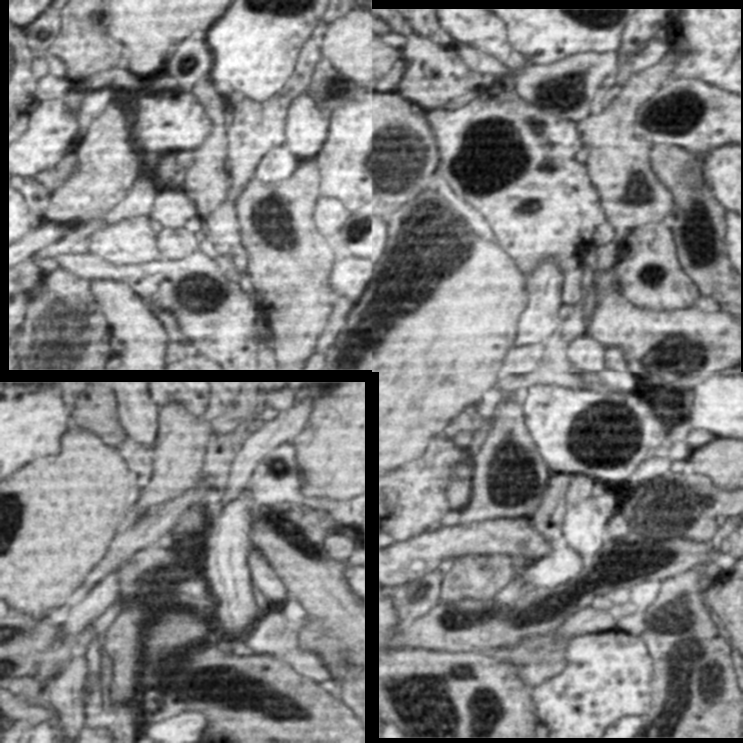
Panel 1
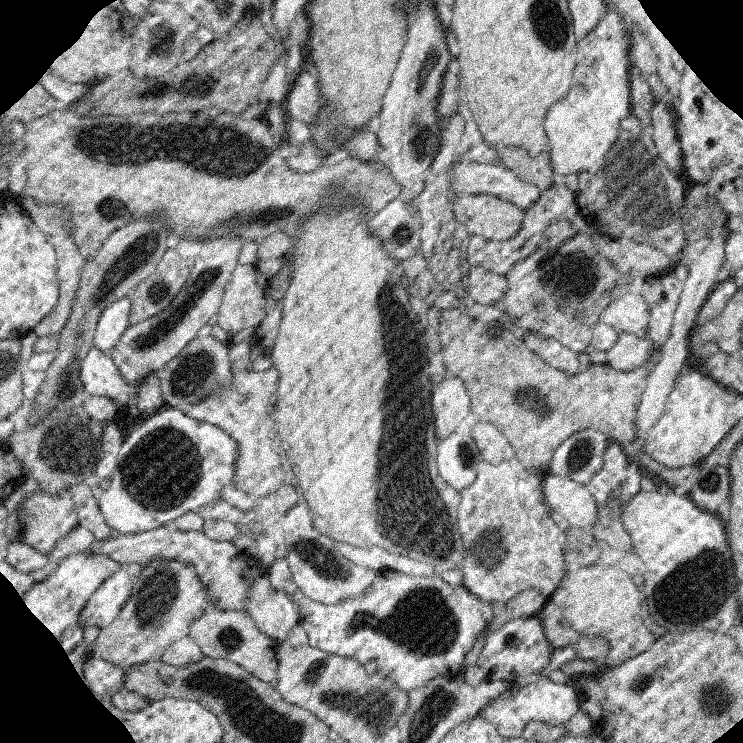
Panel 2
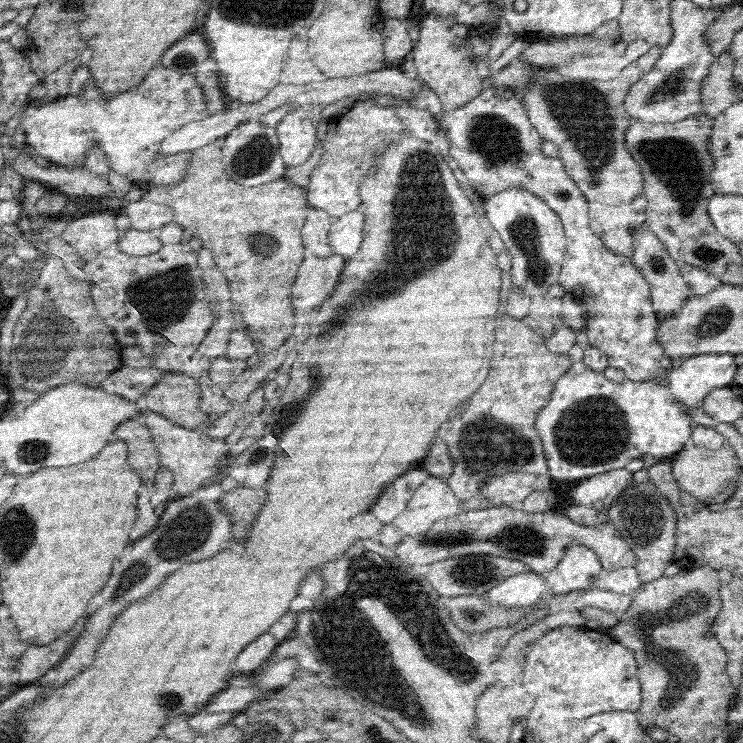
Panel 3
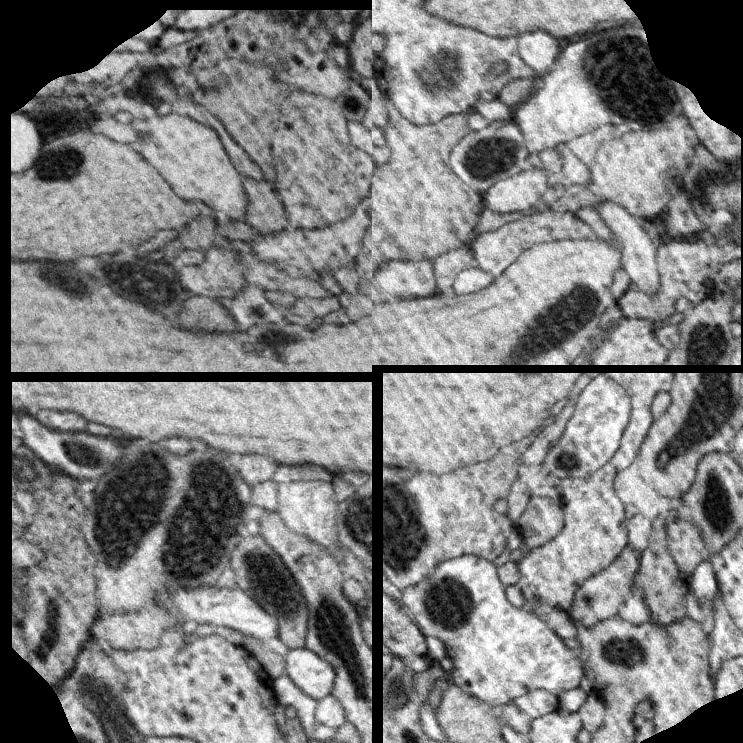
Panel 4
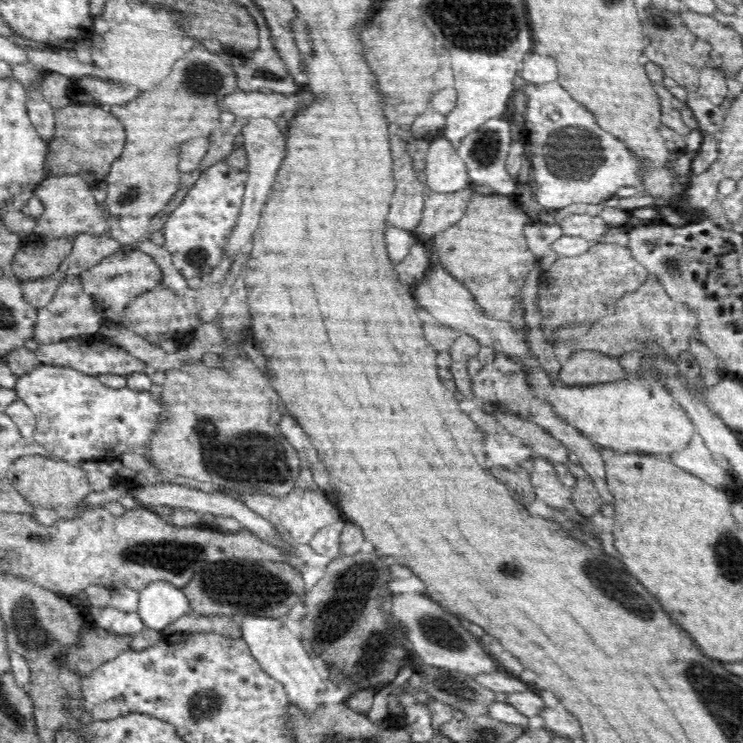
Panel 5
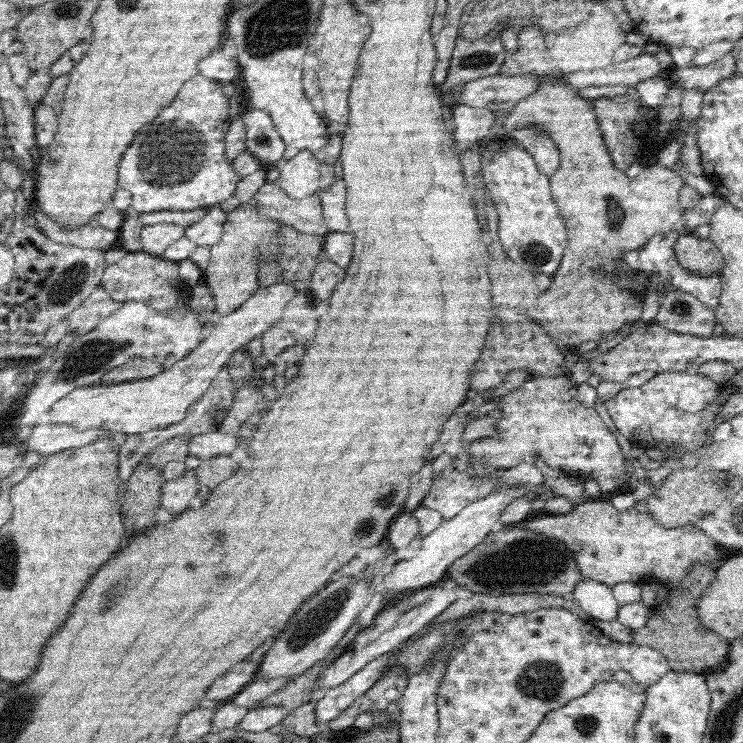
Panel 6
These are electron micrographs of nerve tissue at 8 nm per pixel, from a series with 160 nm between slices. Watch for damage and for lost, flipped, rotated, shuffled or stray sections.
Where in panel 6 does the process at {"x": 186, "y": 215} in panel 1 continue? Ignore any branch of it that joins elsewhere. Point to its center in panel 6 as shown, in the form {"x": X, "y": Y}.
{"x": 156, "y": 239}

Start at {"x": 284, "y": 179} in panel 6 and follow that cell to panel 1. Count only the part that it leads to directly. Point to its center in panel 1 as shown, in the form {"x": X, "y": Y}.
{"x": 307, "y": 129}

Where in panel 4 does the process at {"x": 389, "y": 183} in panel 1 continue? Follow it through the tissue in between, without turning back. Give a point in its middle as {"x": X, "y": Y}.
{"x": 495, "y": 251}

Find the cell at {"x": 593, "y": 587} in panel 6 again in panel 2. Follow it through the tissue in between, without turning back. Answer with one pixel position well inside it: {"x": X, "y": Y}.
{"x": 100, "y": 377}

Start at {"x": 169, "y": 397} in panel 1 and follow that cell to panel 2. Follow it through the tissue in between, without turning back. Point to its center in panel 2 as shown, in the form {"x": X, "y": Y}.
{"x": 557, "y": 203}

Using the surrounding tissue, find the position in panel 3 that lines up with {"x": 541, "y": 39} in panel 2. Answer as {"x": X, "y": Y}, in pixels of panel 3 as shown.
{"x": 32, "y": 519}

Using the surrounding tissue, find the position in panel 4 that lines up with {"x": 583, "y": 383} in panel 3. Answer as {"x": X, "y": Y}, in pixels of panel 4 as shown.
{"x": 486, "y": 567}

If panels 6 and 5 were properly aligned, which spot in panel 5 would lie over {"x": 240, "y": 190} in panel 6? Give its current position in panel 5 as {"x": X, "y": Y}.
{"x": 503, "y": 192}

